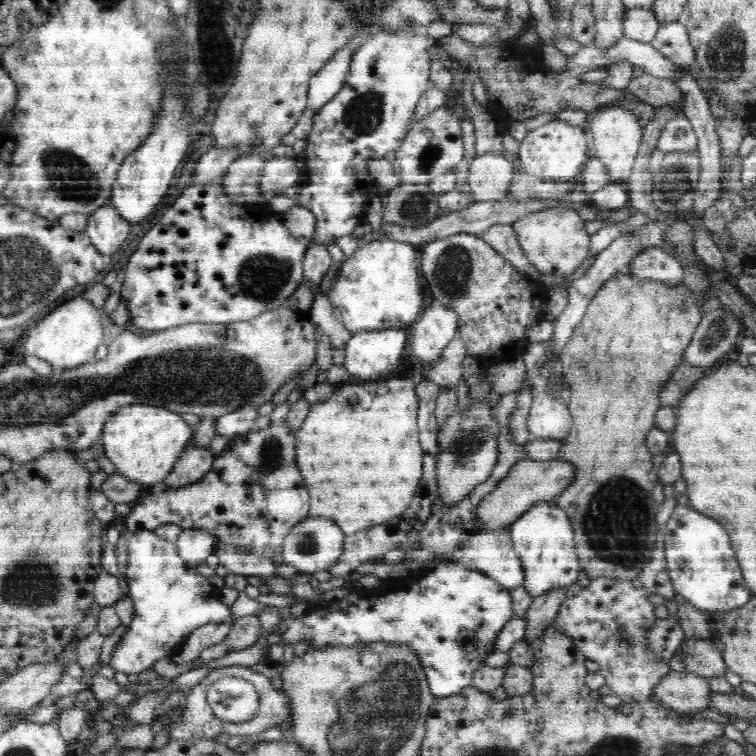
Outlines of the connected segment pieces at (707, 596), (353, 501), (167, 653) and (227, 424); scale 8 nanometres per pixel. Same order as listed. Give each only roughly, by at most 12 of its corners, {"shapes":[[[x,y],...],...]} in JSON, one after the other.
{"shapes":[[[689,505],[667,521],[675,592],[709,619],[754,596],[729,533]],[[410,378],[341,384],[294,432],[308,516],[352,535],[422,478]],[[151,530],[129,533],[134,614],[108,666],[152,671],[196,628],[234,624]],[[256,407],[218,417],[214,432],[232,441],[252,433]]]}

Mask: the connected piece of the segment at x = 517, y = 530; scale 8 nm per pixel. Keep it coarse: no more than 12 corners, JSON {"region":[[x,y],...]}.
{"region":[[533,503],[508,528],[536,598],[581,571],[571,517]]}

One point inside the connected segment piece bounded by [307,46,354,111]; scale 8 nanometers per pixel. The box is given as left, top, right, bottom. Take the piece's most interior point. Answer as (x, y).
(326, 83)

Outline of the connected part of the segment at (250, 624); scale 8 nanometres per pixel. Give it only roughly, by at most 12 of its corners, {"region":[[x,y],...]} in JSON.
{"region":[[256,615],[238,617],[220,644],[196,659],[208,662],[246,650],[258,642]]}

